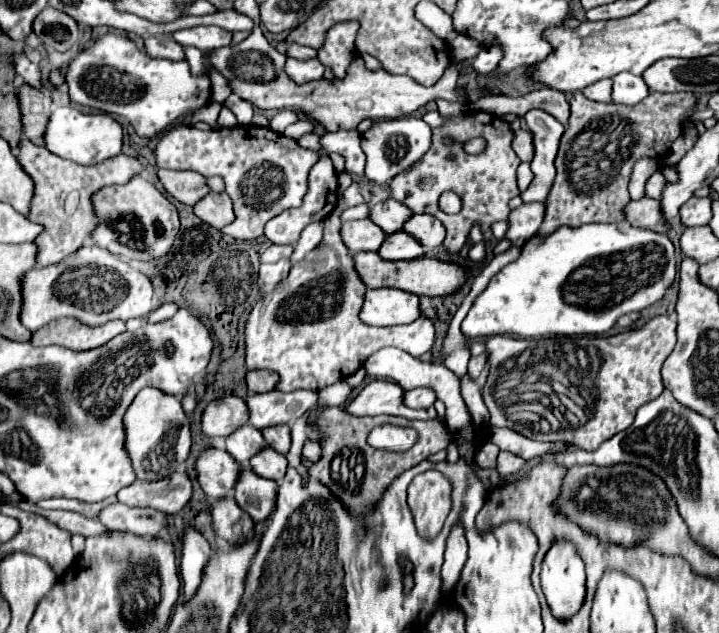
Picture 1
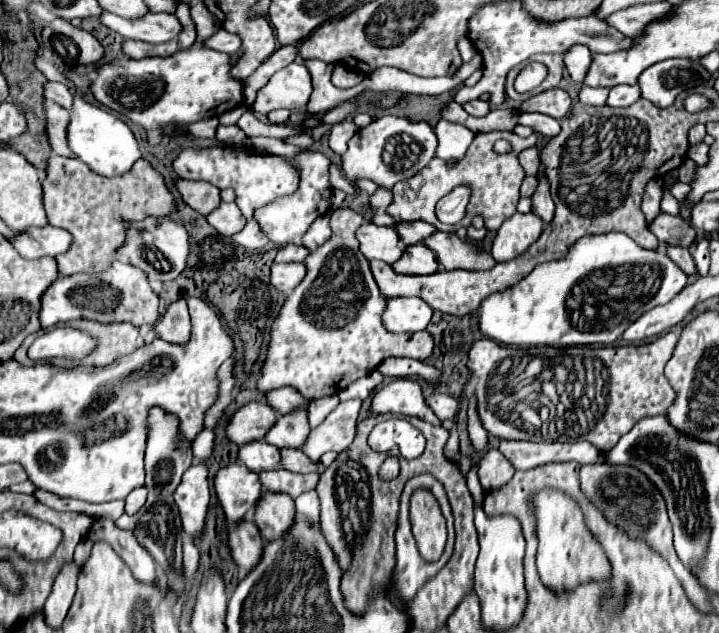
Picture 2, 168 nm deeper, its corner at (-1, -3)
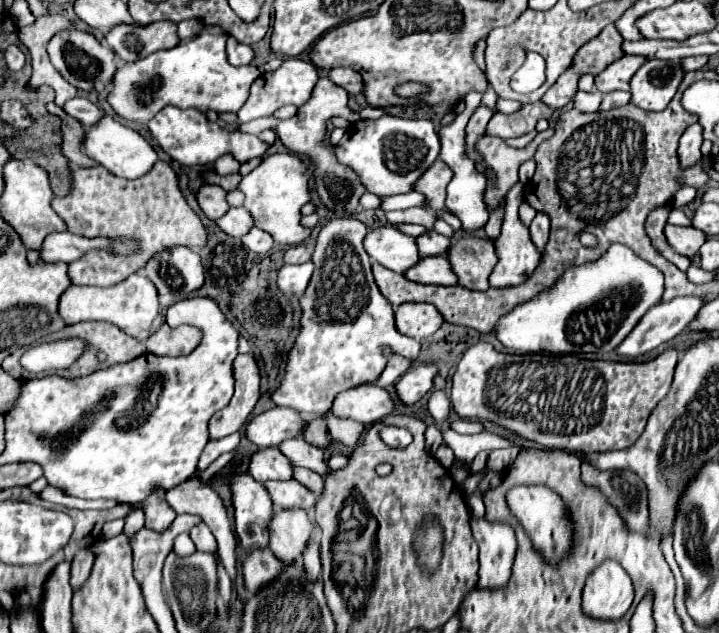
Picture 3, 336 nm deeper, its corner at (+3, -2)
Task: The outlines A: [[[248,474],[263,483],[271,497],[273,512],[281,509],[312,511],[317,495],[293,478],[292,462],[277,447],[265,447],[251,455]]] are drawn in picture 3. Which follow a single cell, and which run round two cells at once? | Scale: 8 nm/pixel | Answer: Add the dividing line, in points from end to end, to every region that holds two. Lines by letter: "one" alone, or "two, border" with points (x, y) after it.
A: two, border (292, 478), (271, 479), (263, 483)

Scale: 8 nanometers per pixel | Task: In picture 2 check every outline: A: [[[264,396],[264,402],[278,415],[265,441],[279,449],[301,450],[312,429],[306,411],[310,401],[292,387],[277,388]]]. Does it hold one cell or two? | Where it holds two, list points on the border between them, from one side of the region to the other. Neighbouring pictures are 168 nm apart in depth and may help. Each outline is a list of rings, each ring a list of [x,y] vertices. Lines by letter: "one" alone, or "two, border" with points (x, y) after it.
A: two, border (305, 410), (297, 408), (278, 416)

